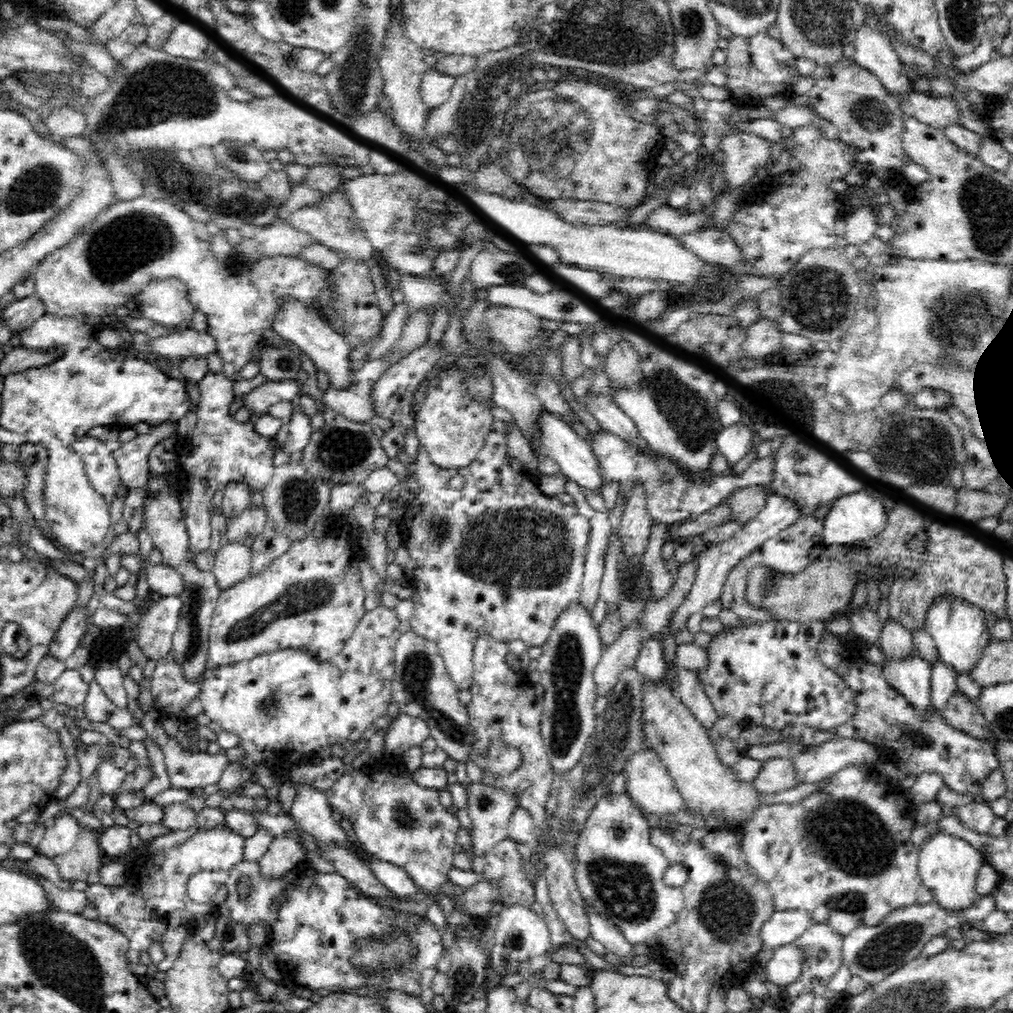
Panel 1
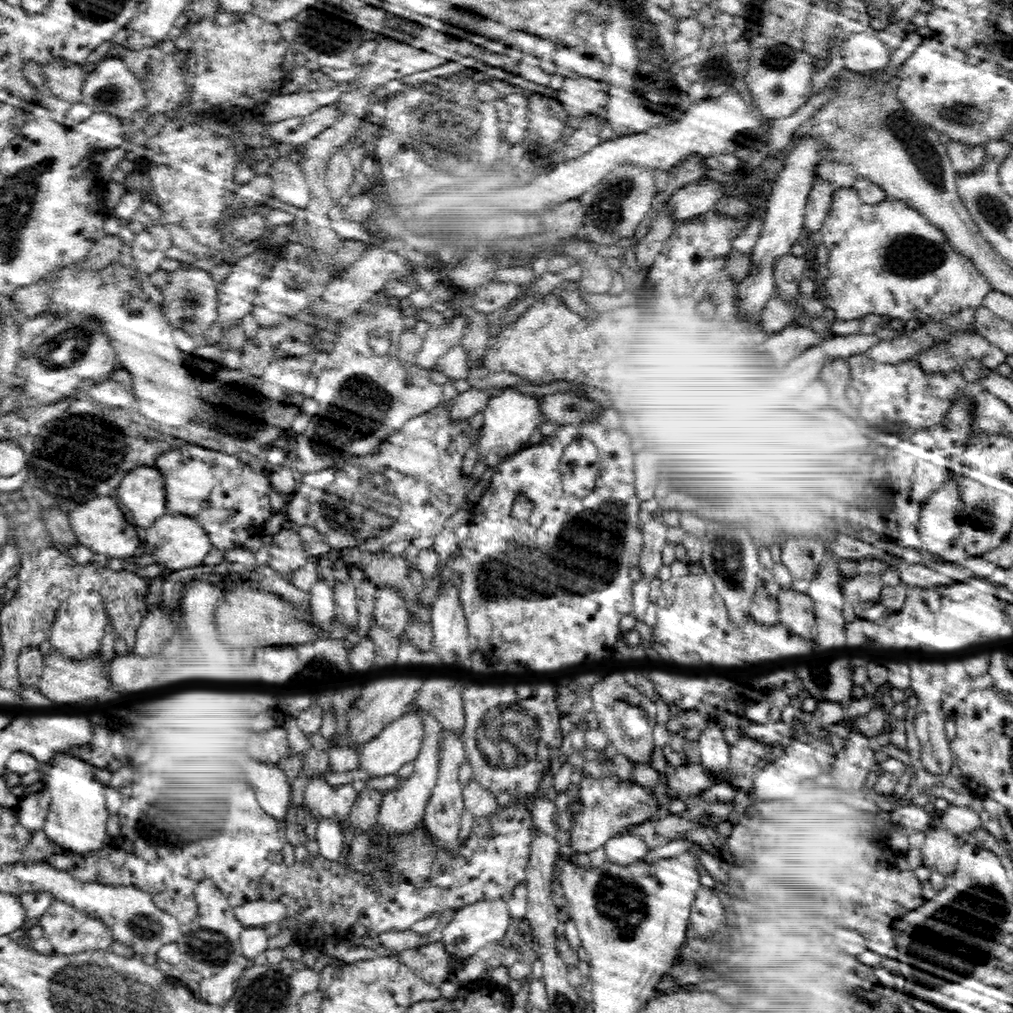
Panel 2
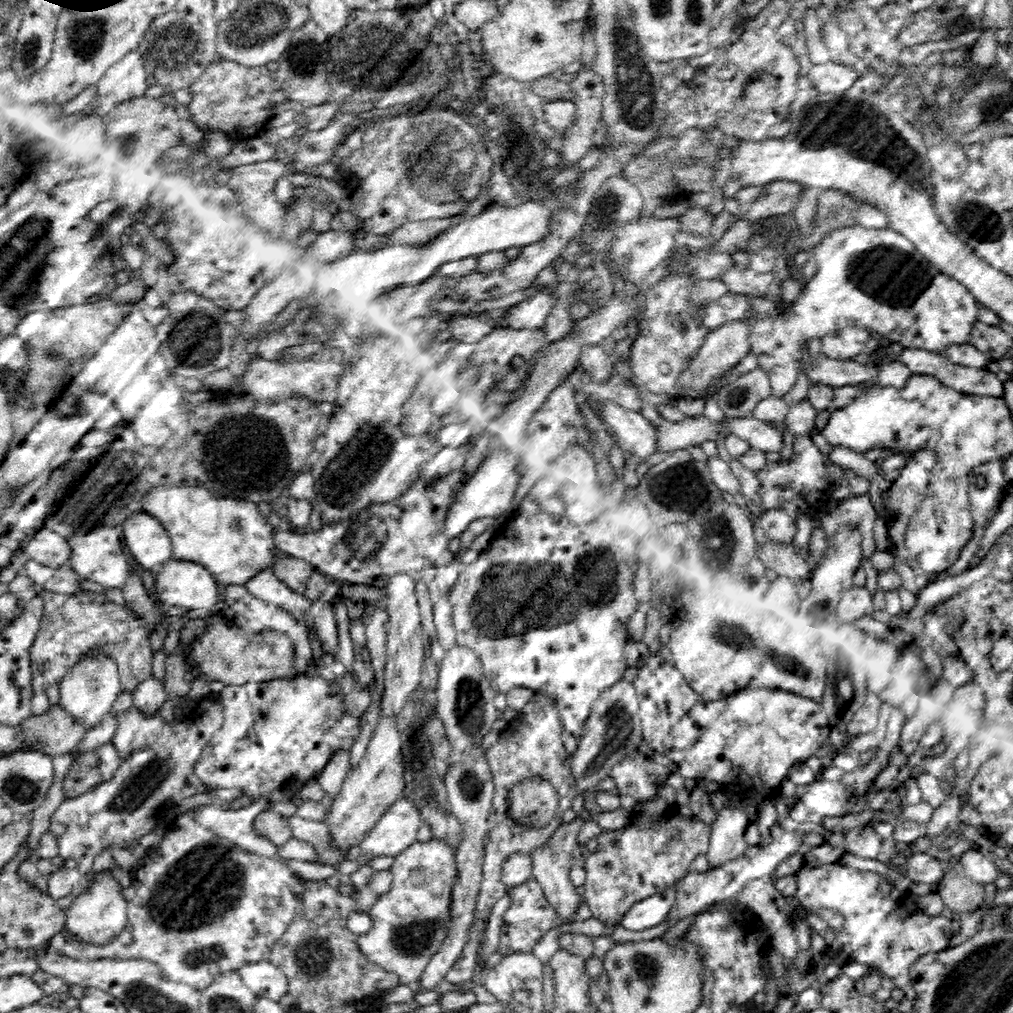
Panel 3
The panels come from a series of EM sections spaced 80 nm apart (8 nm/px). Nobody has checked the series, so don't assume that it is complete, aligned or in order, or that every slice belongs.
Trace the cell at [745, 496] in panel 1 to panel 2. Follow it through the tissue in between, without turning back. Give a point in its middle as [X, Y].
[287, 554]

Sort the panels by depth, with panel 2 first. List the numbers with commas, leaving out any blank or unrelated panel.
2, 3, 1

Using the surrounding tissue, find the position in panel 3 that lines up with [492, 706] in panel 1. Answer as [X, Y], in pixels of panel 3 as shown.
[542, 753]

